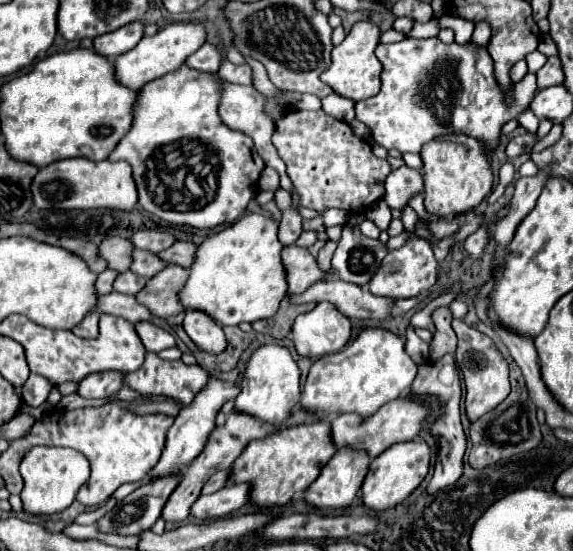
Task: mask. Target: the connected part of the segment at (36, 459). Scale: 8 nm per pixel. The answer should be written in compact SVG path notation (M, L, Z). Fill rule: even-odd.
M37 445L21 457L19 465L21 477L25 481L25 487L21 491L23 507L27 513L59 513L67 509L75 497L77 489L85 485L89 479L89 461L77 453L75 449L63 449L63 447L47 447L47 445Z

